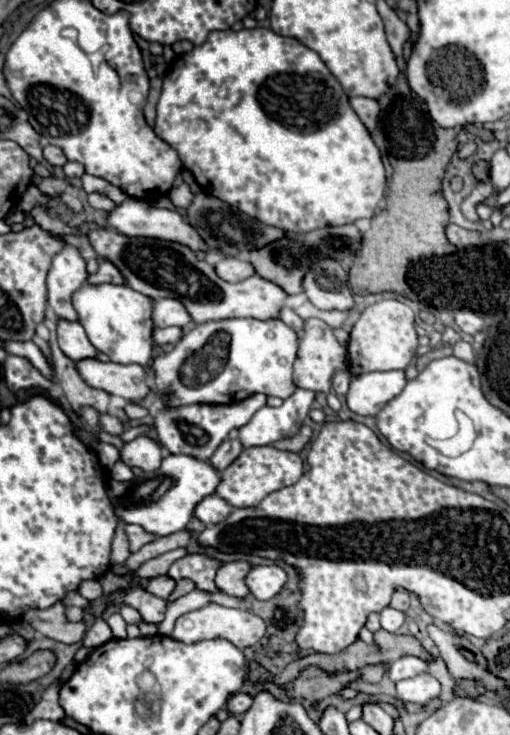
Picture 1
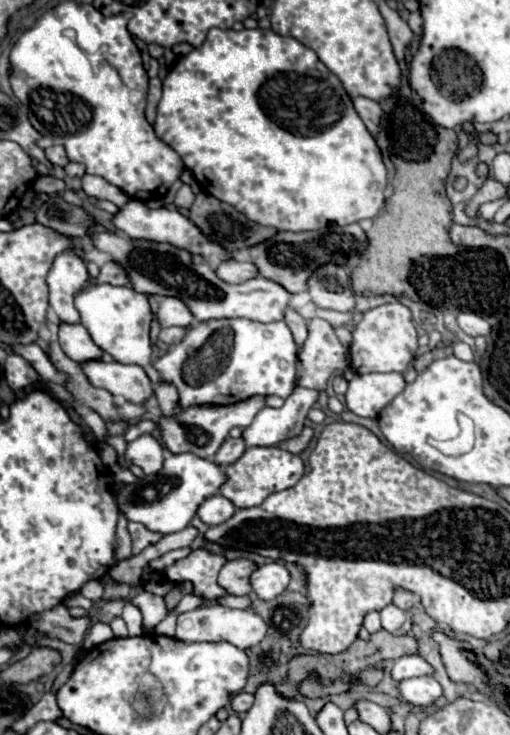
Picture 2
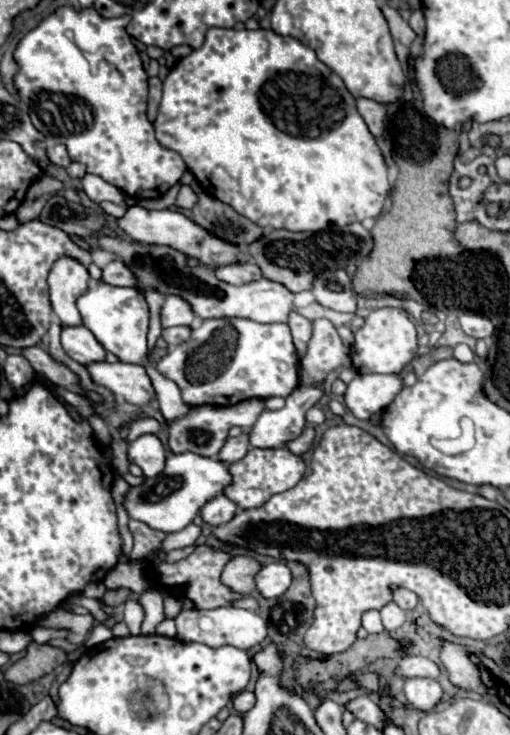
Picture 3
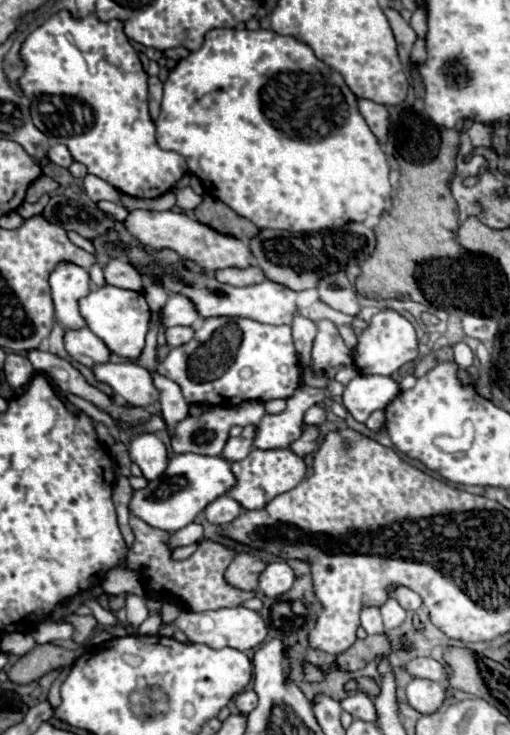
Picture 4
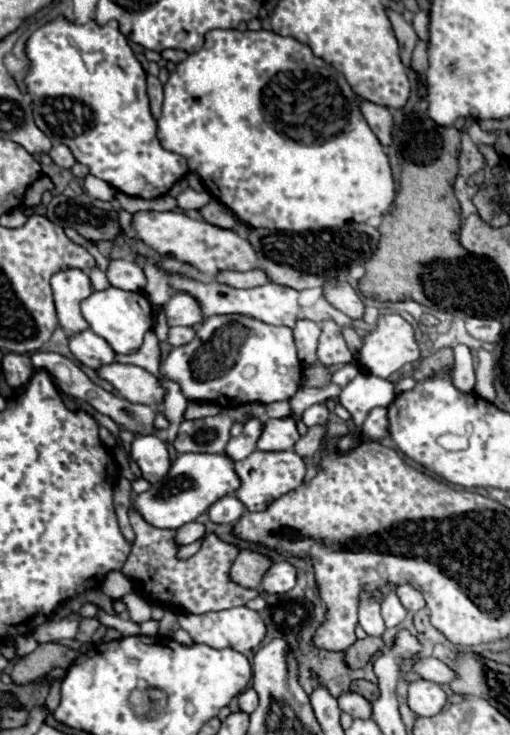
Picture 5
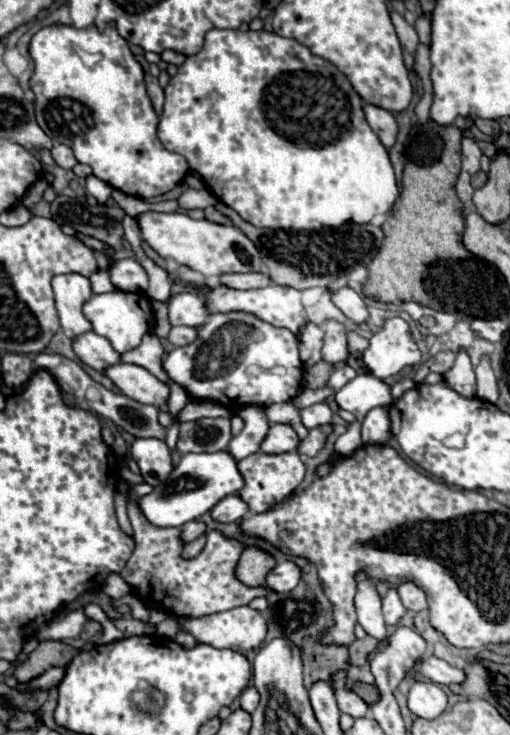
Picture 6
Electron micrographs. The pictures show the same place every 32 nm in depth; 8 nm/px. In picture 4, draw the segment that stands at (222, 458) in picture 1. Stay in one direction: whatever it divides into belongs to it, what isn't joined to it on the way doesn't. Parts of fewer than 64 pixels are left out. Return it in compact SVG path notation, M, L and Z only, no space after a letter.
M248 424L244 426L242 434L238 438L230 438L224 446L224 452L222 456L230 462L236 462L236 460L242 460L244 456L248 456L248 452L252 452L254 448L254 438L256 438L256 424Z

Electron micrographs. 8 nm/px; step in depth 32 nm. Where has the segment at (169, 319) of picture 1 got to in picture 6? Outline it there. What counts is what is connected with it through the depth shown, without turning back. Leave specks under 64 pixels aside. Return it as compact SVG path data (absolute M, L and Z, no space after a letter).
M182 292L182 294L172 296L168 310L170 310L172 326L184 324L184 326L200 328L210 318L210 310L208 310L206 300L198 294L192 294L192 292Z

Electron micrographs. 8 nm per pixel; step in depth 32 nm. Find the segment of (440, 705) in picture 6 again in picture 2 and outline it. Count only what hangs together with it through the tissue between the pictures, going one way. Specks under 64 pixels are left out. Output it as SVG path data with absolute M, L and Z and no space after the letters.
M420 676L420 678L408 678L400 682L400 694L406 702L420 706L420 708L430 708L440 696L442 688L432 676Z

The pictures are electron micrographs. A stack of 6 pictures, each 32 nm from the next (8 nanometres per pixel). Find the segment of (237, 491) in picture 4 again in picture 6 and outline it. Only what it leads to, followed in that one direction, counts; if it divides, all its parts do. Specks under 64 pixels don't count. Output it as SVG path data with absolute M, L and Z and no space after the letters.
M256 452L238 462L240 472L244 472L244 488L240 490L240 498L250 506L252 512L268 512L274 504L282 502L290 496L304 478L304 464L298 452L286 452L280 456L268 456L264 452Z

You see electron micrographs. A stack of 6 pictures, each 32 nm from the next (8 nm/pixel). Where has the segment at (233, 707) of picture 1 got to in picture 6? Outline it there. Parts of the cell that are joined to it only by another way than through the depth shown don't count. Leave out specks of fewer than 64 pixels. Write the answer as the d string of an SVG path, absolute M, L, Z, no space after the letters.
M248 686L242 694L240 694L240 706L246 710L246 712L254 712L260 704L260 694L254 686Z

